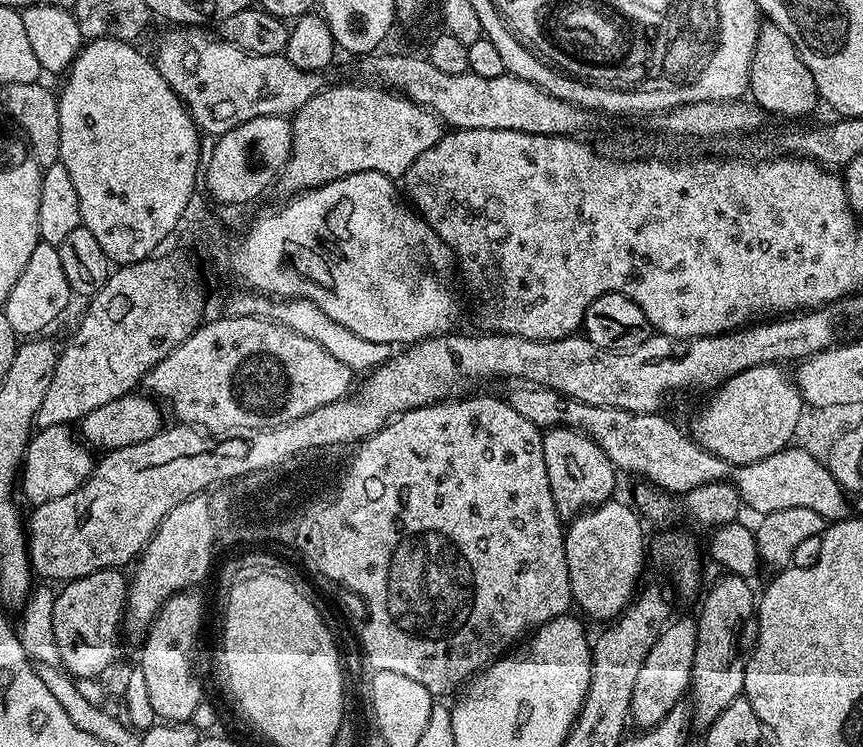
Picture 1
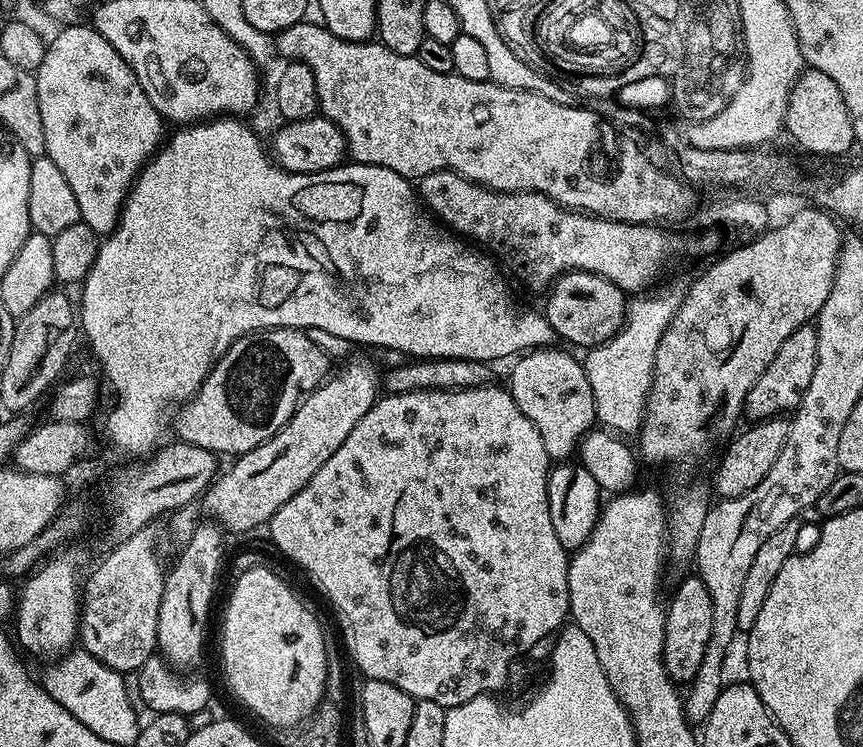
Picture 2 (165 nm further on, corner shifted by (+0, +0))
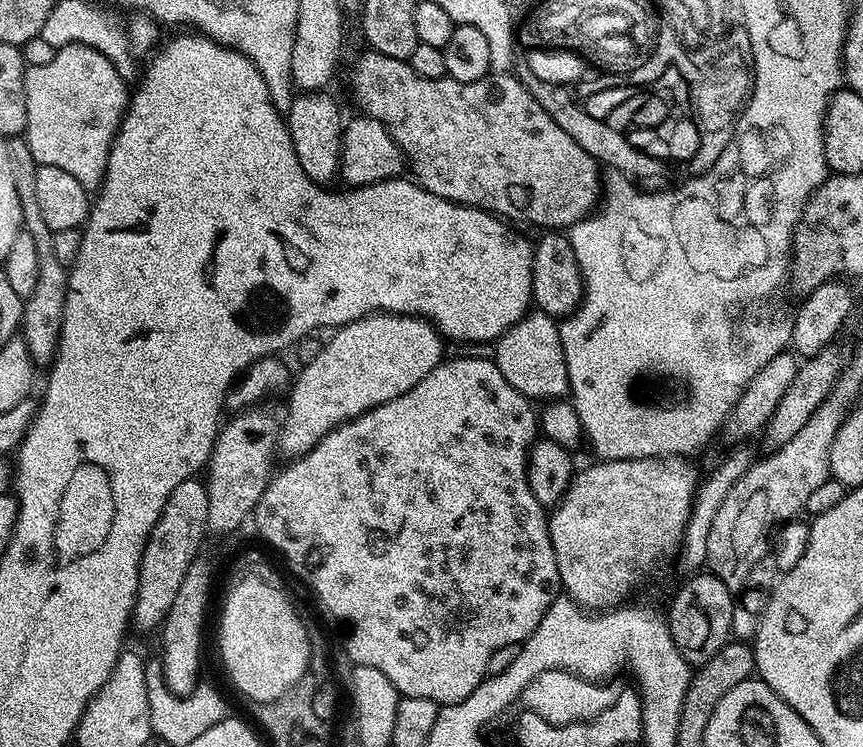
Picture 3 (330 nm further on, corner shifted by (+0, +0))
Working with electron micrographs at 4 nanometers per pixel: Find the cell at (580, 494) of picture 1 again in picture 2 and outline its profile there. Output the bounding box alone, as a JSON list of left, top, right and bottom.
[506,346,596,462]

